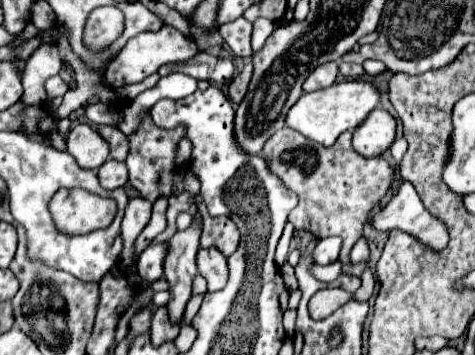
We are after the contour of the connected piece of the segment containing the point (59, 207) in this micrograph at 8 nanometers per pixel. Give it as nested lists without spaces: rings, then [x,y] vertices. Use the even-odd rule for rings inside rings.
[[[61,188],[49,206],[57,230],[67,234],[85,234],[97,228],[105,228],[115,216],[113,200],[97,198],[87,190]]]

